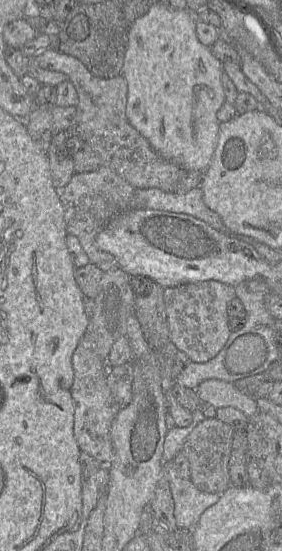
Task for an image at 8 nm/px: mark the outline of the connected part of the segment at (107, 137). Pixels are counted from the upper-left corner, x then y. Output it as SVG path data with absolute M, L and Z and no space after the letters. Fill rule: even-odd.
M48 48L31 57L47 70L64 73L78 94L77 124L75 127L84 140L96 151L102 164L137 189L158 188L183 194L199 187L203 173L187 170L161 157L149 142L129 123L126 117L127 82L122 75L104 79L93 75L77 58L55 48Z

